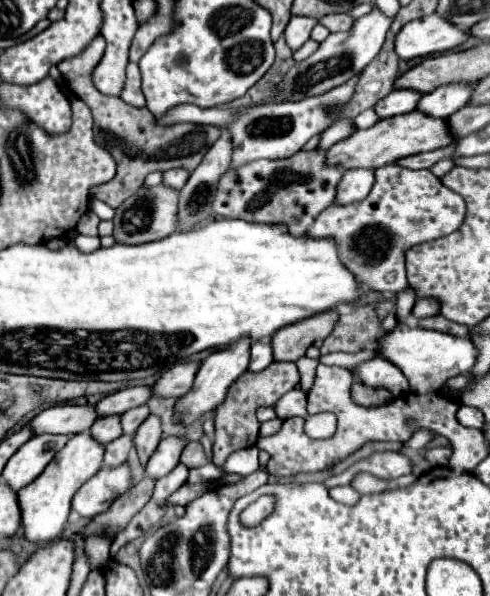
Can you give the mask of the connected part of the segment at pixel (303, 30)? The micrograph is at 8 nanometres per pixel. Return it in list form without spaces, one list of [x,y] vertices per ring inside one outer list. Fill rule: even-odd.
[[[291,16],[287,28],[285,28],[285,38],[287,38],[287,44],[297,50],[301,48],[307,40],[309,40],[309,34],[311,34],[311,28],[317,24],[319,20],[313,20],[313,18],[307,18],[307,16]]]

